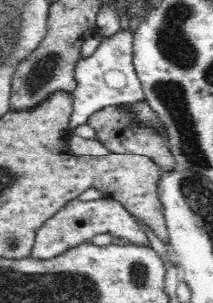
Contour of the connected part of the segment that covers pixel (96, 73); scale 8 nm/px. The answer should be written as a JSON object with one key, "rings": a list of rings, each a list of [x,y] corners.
{"rings":[[[129,28],[119,29],[111,37],[102,37],[95,52],[89,57],[80,57],[75,64],[74,76],[76,91],[73,94],[73,112],[70,118],[72,134],[78,126],[87,125],[89,117],[97,111],[110,106],[127,107],[133,103],[143,103],[146,100],[143,88],[133,65],[133,33]]]}

